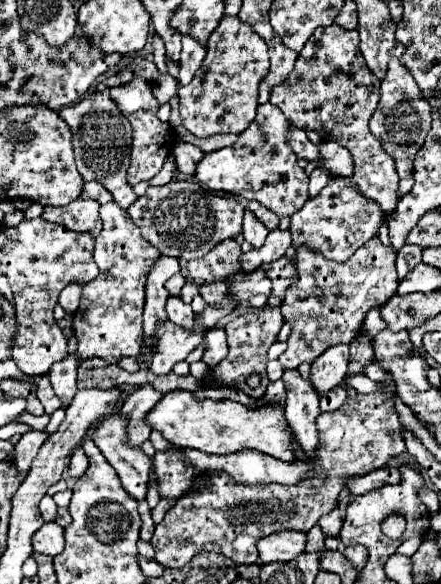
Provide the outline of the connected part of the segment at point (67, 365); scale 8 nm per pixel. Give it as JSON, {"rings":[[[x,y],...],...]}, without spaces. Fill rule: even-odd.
{"rings":[[[115,201],[101,205],[99,213],[103,230],[95,238],[93,257],[101,271],[95,281],[83,285],[81,303],[73,315],[73,331],[79,341],[77,357],[67,357],[49,369],[55,395],[63,403],[71,403],[77,393],[77,368],[81,359],[103,357],[107,363],[117,363],[123,355],[137,357],[143,343],[141,315],[145,303],[145,271],[149,271],[153,259],[161,255],[141,237],[141,231],[131,221],[129,213]]]}

